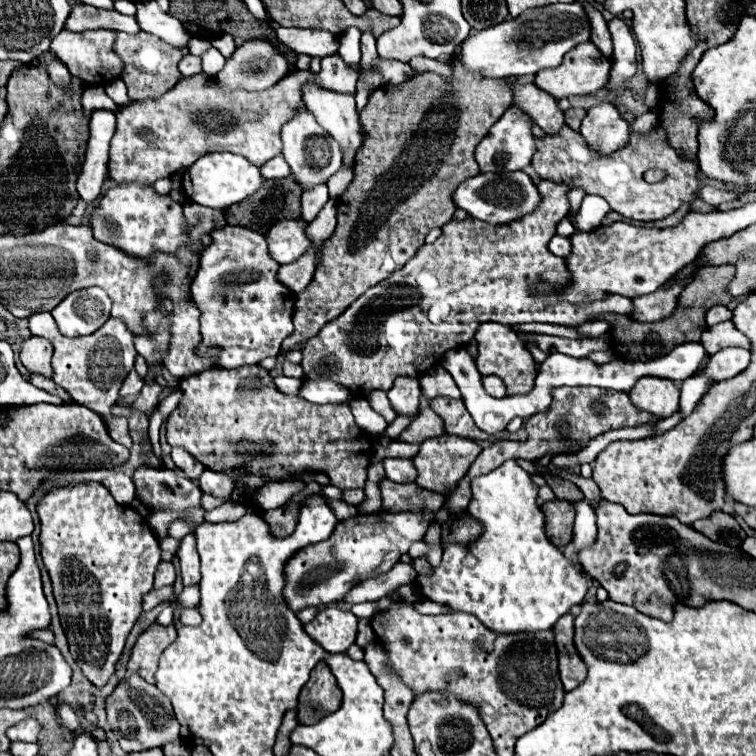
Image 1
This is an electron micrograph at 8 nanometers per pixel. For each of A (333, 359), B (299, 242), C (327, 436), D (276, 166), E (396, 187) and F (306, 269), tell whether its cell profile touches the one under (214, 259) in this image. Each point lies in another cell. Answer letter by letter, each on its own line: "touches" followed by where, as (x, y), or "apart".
A: apart
B: touches (269, 253)
C: touches (235, 367)
D: apart
E: touches (292, 321)
F: touches (282, 282)

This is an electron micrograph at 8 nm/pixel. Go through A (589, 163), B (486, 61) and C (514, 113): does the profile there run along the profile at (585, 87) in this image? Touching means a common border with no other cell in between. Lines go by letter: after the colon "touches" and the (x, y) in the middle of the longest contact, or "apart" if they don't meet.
A: apart
B: touches (562, 58)
C: apart

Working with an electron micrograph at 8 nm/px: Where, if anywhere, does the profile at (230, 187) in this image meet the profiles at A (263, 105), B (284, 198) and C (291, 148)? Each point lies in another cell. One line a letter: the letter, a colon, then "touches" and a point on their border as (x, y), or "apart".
A: touches (227, 152)
B: touches (245, 198)
C: apart

